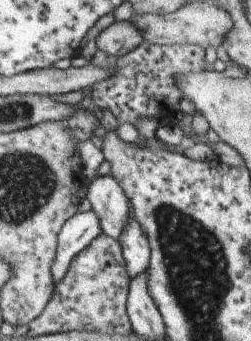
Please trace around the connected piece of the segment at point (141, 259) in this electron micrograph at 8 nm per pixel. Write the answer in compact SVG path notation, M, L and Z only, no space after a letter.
M129 208L129 218L123 227L118 241L126 262L126 272L130 281L138 274L146 273L151 256L151 248L148 238L145 236L141 225L133 214L133 208Z

